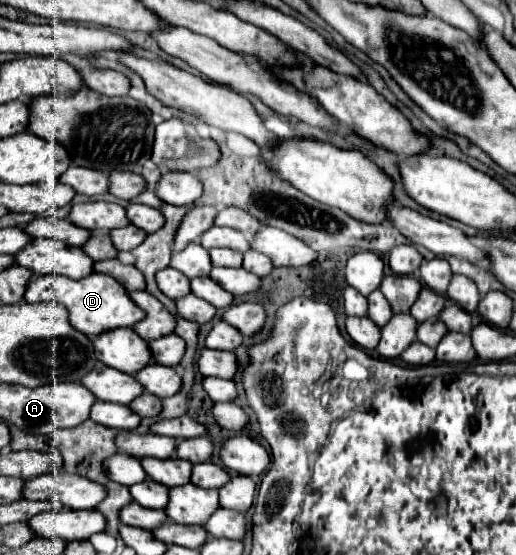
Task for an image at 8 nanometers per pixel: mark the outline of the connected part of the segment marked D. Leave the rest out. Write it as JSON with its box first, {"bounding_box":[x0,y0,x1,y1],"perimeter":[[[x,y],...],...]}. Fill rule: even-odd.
{"bounding_box":[27,272,145,336],"perimeter":[[[93,272],[91,276],[83,280],[71,280],[63,276],[33,276],[29,282],[27,302],[57,302],[63,304],[69,310],[69,320],[71,326],[77,328],[79,332],[85,332],[85,336],[99,336],[105,330],[121,328],[121,326],[135,326],[145,318],[145,312],[131,300],[125,288],[117,284],[111,276],[97,274]]]}

